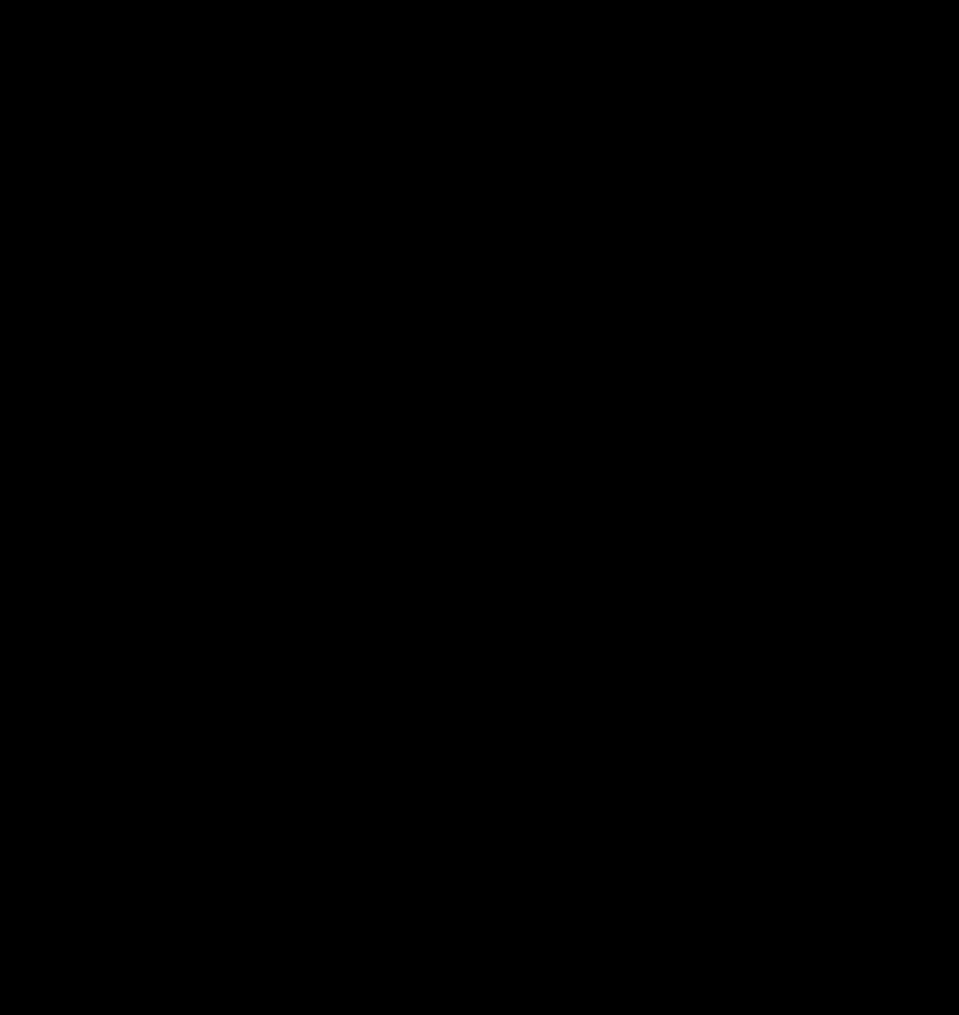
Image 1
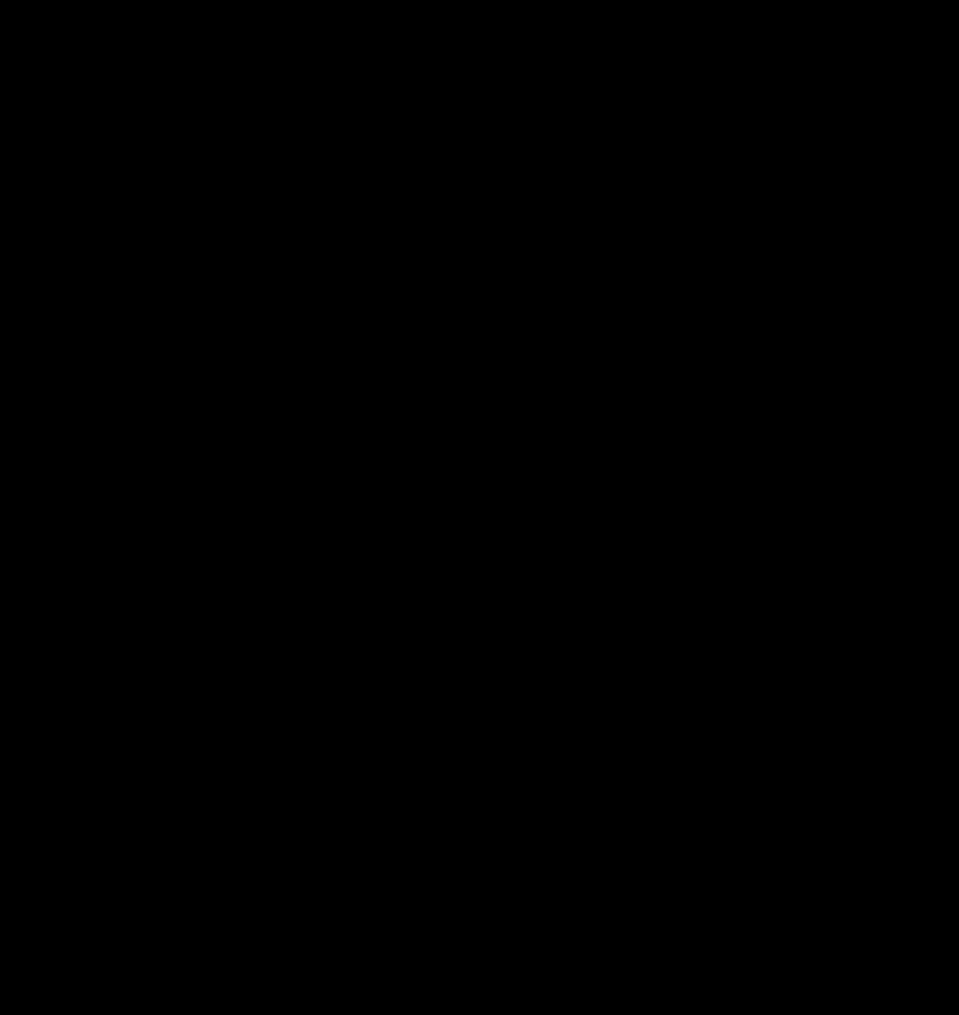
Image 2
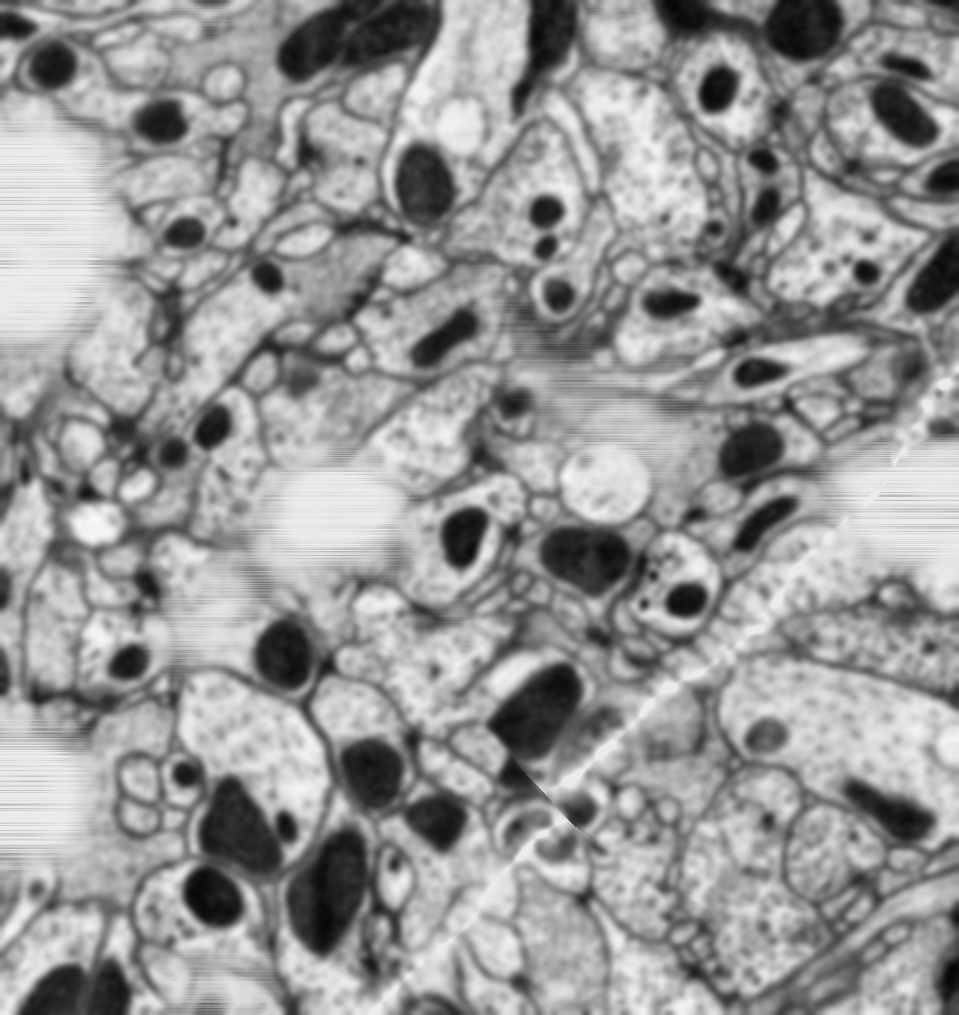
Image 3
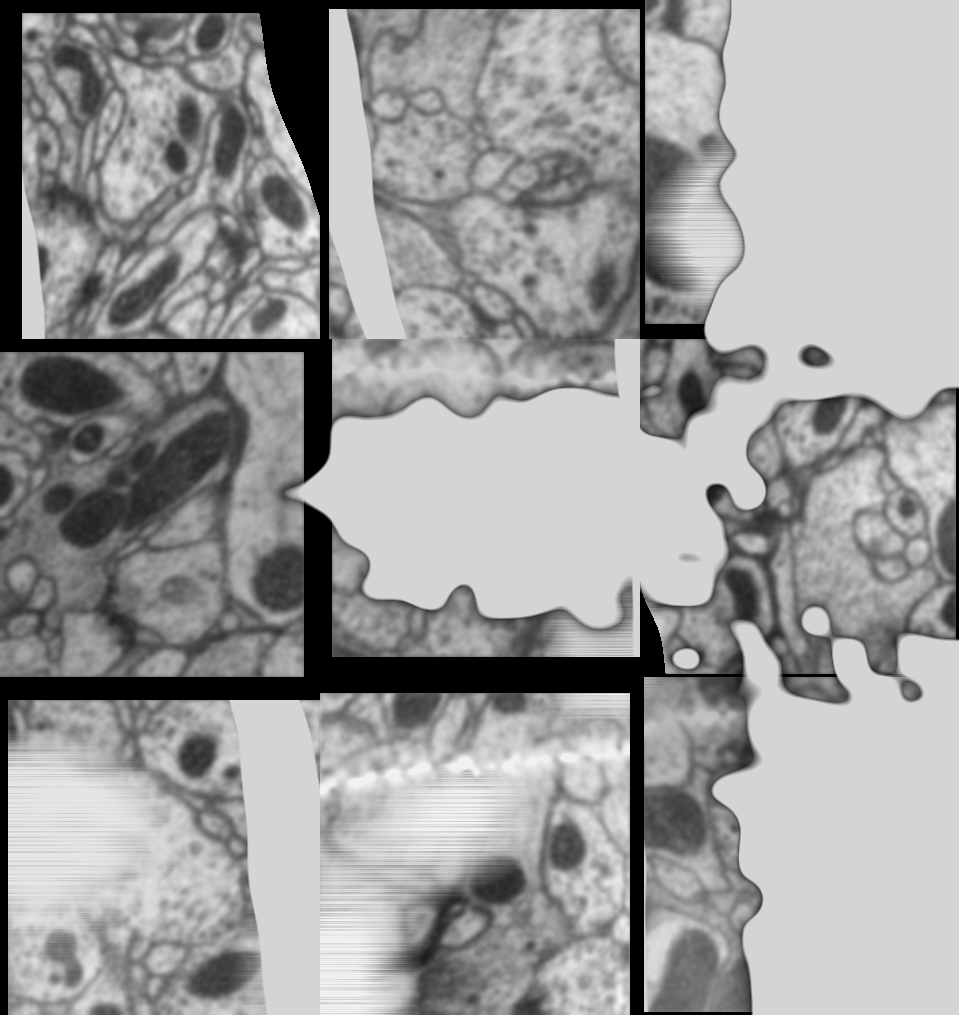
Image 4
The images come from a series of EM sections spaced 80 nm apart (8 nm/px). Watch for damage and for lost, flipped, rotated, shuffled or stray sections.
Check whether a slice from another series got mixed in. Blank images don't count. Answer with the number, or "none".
none

